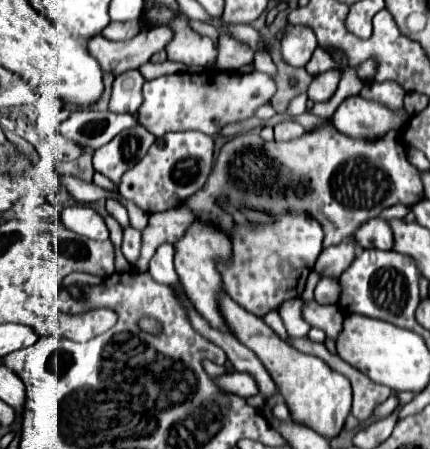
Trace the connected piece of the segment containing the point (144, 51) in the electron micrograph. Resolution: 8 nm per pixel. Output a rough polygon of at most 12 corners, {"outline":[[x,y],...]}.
{"outline":[[154,26],[126,42],[98,34],[88,50],[122,74],[164,50],[174,30]]}

